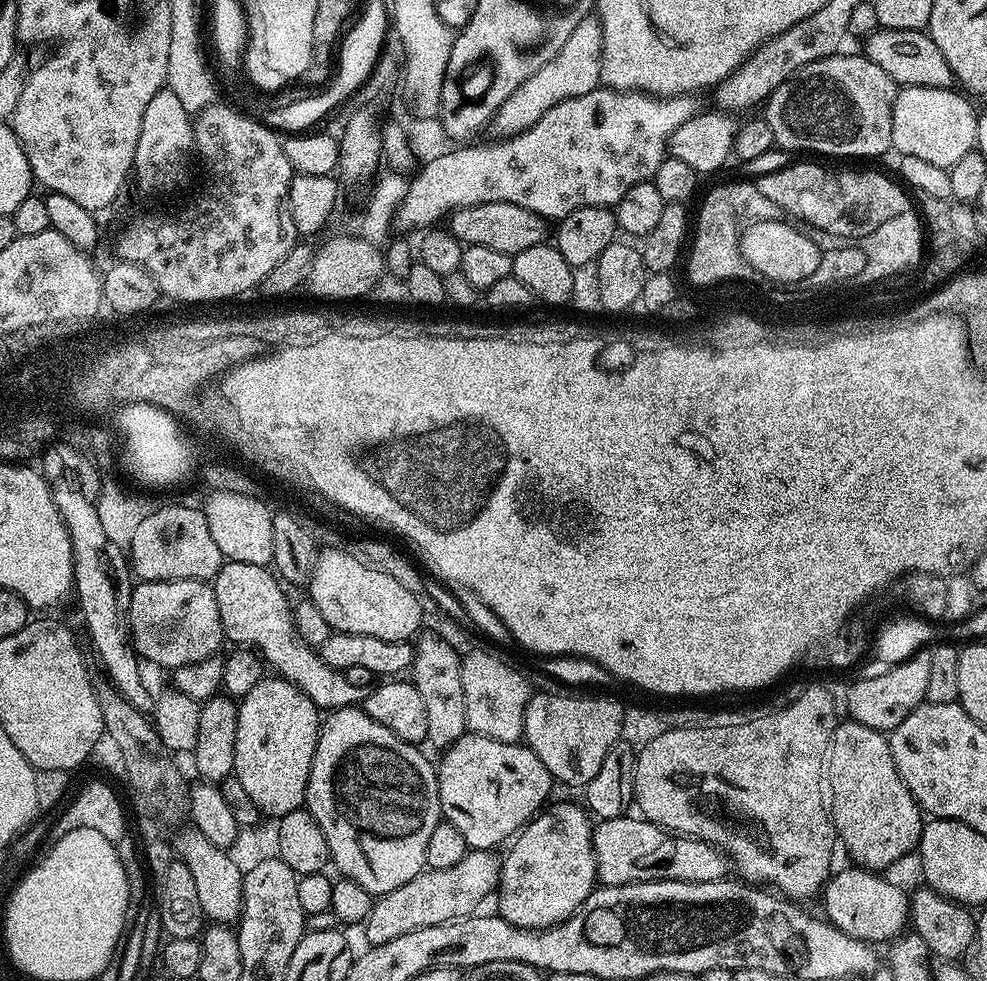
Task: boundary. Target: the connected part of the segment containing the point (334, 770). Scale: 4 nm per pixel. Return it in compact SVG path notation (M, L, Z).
M349 706L329 711L323 717L320 726L318 746L314 750L314 758L310 766L306 807L308 813L318 822L318 826L322 826L322 834L326 834L326 842L330 846L330 854L332 855L331 863L334 868L336 864L337 870L340 871L339 875L358 882L358 886L362 886L367 892L371 892L373 897L384 896L390 890L398 890L398 886L410 882L410 878L414 878L419 872L425 871L424 859L426 858L426 846L430 843L430 833L433 832L434 826L438 826L442 822L436 768L433 761L431 764L420 751L421 749L417 745L407 744L405 740L398 738L398 734L386 730L386 726L382 726L382 722L374 722L374 718L370 718L370 714L366 714L363 707L360 706Z

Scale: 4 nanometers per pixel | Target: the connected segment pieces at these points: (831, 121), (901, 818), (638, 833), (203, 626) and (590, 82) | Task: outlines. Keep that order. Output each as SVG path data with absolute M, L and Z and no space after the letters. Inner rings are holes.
M837 54L818 58L810 66L802 66L778 90L774 90L762 104L762 117L770 126L775 147L788 152L821 152L824 156L880 156L892 148L892 107L898 86L862 54Z
M851 718L837 723L832 732L832 741L828 743L826 757L826 784L830 789L830 815L832 827L836 829L839 843L853 856L855 863L869 870L888 870L907 852L915 853L920 843L920 835L926 823L922 809L910 794L906 782L898 774L898 766L894 766L894 758L890 754L888 736L878 730L870 730L870 726L862 726Z
M636 814L601 819L592 829L592 845L596 855L596 878L604 886L647 880L714 882L729 875L729 857L707 840L659 828Z
M154 580L137 583L132 590L128 627L130 643L137 653L145 661L148 659L150 663L157 664L160 668L168 668L167 670L202 662L206 658L217 655L221 651L220 643L225 643L226 640L218 614L216 595L202 580Z
M595 15L587 16L582 22L578 22L574 34L570 34L566 46L562 46L560 53L550 58L550 62L546 62L542 70L530 74L530 78L526 78L526 82L522 82L522 86L518 86L518 90L514 90L514 94L510 94L506 102L502 102L491 122L491 131L496 131L495 135L500 138L519 136L521 132L534 126L534 122L538 122L538 118L542 118L546 110L558 106L564 100L590 94L594 89L601 87L603 41L602 26Z

